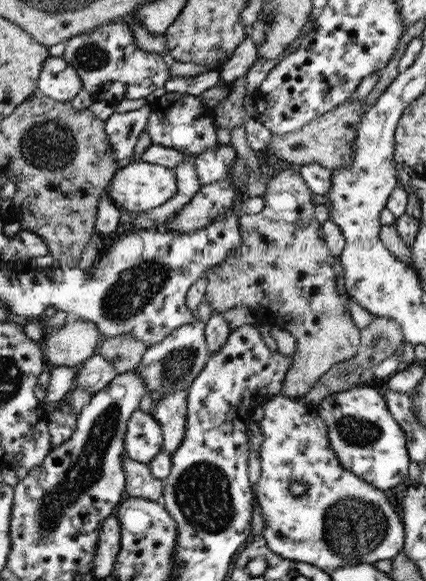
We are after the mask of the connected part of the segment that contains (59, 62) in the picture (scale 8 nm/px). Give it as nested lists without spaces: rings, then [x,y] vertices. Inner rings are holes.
[[[48,56],[38,78],[37,90],[58,102],[71,102],[82,90],[82,79],[62,56]]]

